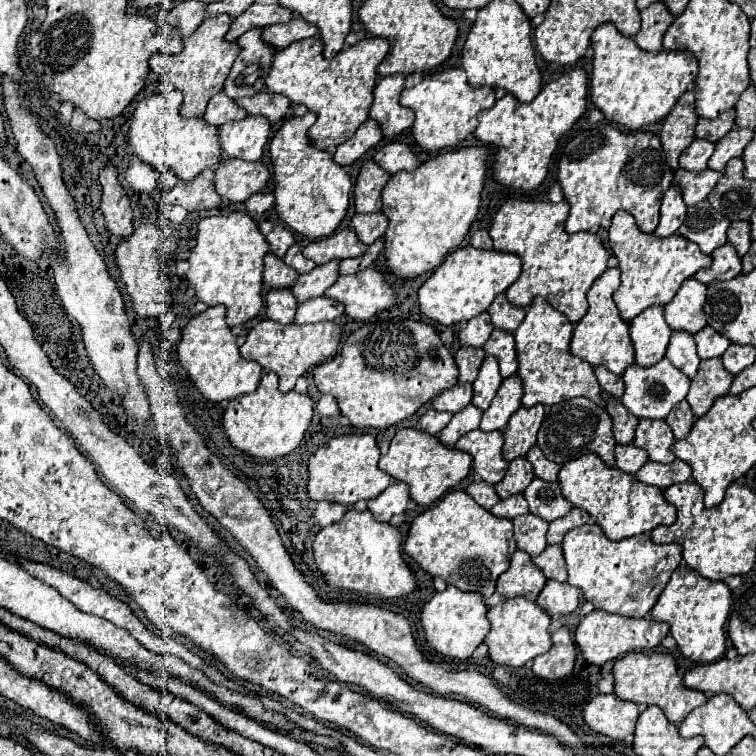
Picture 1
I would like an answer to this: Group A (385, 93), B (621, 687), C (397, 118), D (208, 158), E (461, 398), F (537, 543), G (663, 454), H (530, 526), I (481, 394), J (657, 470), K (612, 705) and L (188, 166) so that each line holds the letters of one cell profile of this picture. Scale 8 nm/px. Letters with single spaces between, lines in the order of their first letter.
A C
B
D L
E
F H
G
I
J
K

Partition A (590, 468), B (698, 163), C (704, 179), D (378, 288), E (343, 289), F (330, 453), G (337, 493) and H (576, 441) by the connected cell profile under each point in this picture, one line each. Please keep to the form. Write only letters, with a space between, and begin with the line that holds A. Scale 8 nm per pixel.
A
B
C
D E
F G
H

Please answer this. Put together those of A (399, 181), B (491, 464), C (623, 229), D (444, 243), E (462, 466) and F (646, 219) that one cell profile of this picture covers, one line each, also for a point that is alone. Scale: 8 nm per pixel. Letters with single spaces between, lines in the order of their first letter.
A D
B
C
E
F

